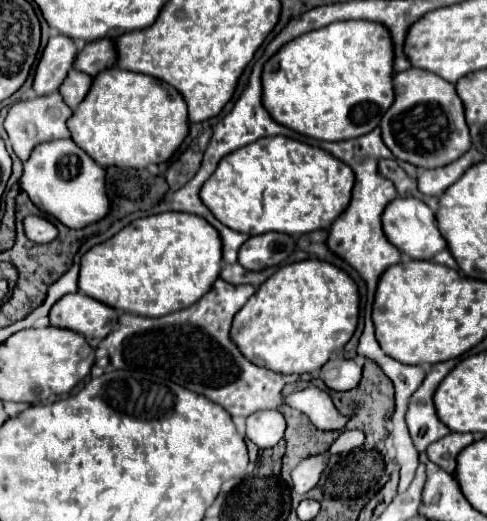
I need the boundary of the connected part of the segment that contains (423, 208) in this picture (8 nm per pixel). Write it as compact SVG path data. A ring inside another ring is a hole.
M395 198L383 212L383 230L389 242L411 258L433 258L447 248L447 242L437 228L435 212L417 198Z

